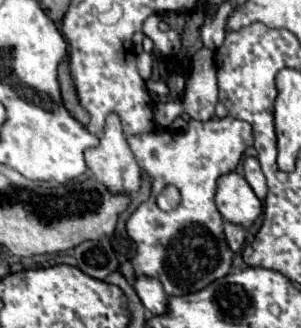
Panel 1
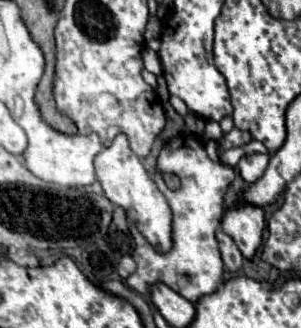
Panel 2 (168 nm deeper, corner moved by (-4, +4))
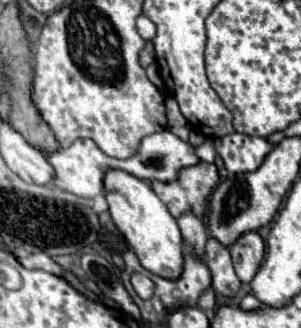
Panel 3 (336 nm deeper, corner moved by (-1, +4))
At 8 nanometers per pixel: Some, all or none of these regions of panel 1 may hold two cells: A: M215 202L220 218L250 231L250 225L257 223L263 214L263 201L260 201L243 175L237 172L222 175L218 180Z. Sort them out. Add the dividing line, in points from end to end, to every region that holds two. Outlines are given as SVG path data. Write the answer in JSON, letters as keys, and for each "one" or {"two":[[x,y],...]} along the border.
{"A":"one"}

